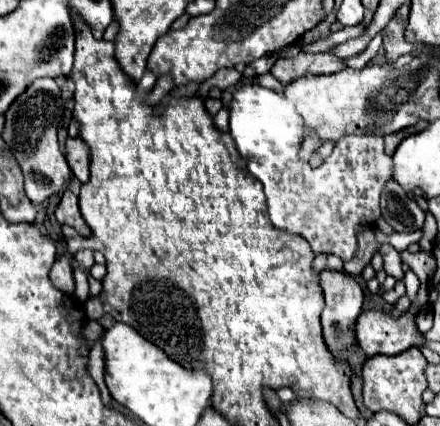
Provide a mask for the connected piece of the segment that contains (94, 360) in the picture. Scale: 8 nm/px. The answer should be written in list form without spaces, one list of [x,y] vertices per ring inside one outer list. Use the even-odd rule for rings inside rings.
[[[101,337],[95,341],[95,345],[91,347],[91,351],[89,351],[89,375],[95,379],[95,383],[97,383],[97,387],[101,389],[101,397],[103,397],[103,403],[105,405],[113,405],[113,399],[111,399],[111,395],[109,395],[109,391],[107,391],[107,385],[105,385],[105,351],[103,351],[103,347],[101,347]]]

